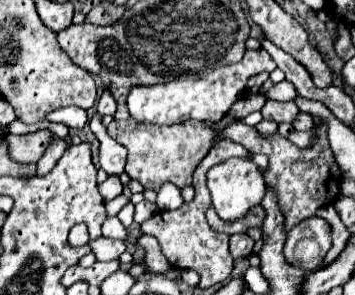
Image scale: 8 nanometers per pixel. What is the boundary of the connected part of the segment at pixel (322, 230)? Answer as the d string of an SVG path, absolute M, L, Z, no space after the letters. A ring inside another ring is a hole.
M309 217L309 219L303 219L301 223L297 223L293 229L289 229L287 233L287 243L285 243L285 257L293 263L293 249L295 249L295 243L303 237L313 237L317 239L317 243L321 245L321 251L323 255L329 251L331 247L331 227L325 219L321 217Z

